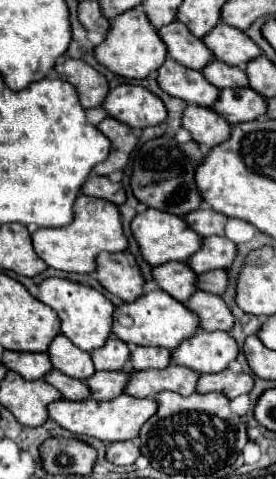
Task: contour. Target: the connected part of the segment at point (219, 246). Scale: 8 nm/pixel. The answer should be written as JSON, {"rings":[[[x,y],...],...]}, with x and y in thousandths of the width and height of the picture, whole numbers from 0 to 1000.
{"rings":[[[757,493],[757,497],[736,497],[721,526],[707,526],[678,543],[678,555],[692,555],[707,572],[736,572],[757,564],[822,559],[844,547],[844,539],[851,539],[851,509],[830,497]]]}

